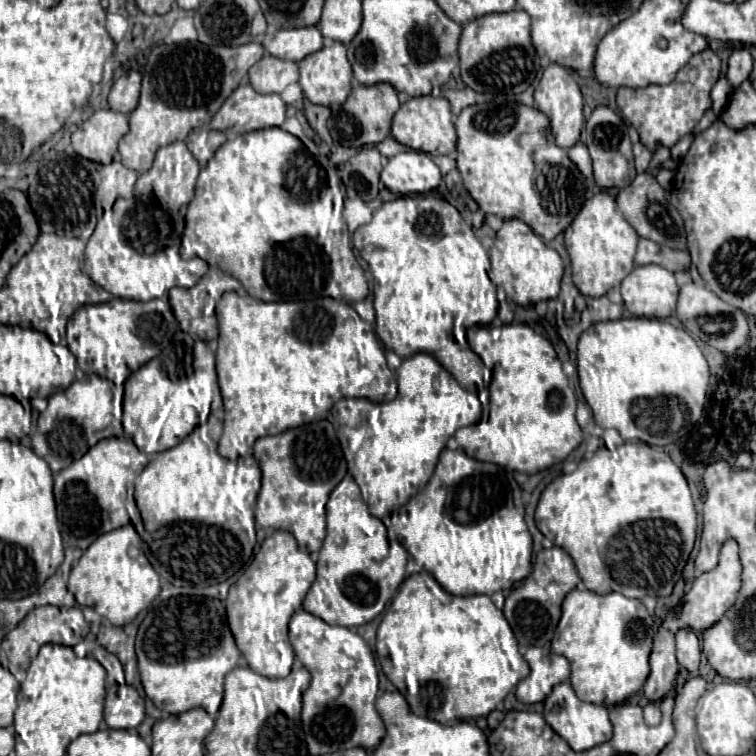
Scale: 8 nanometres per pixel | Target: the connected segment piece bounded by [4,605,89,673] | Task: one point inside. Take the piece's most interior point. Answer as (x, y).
(57, 625)

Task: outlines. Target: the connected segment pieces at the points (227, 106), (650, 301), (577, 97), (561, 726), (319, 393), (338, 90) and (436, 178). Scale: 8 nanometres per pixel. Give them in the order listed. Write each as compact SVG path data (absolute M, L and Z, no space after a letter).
M240 85L214 115L210 129L242 135L266 127L280 127L286 119L286 103L280 95L260 95L252 85Z
M660 265L634 267L634 271L622 281L622 299L624 307L634 317L666 319L676 311L676 277Z
M550 63L544 69L540 85L536 87L536 93L534 93L534 101L536 101L536 107L540 111L544 111L544 115L548 115L556 143L560 143L560 147L564 147L564 149L576 145L580 139L582 125L584 125L584 111L582 111L584 99L582 99L578 83L574 81L574 77L568 73L566 67L558 65L558 63Z
M568 681L558 683L552 689L552 693L546 697L546 701L544 701L544 719L562 739L566 739L566 743L576 753L592 749L600 743L606 743L612 737L612 723L608 719L608 709L604 705L594 705L594 703L580 701Z
M228 291L216 303L216 317L220 327L216 371L224 399L224 435L218 443L218 453L226 459L246 455L258 437L278 435L292 427L312 423L312 419L326 419L330 411L328 407L342 398L364 397L374 403L382 403L392 401L397 395L396 377L386 365L384 349L374 327L360 319L352 305L344 301L324 297L324 301L318 301L314 307L314 323L308 325L302 317L306 327L300 327L298 303L256 301Z
M332 43L300 63L300 87L310 103L334 105L344 103L352 89L352 67L342 43Z
M402 151L388 159L380 173L380 181L388 191L408 195L408 193L428 193L442 181L438 165L422 151Z

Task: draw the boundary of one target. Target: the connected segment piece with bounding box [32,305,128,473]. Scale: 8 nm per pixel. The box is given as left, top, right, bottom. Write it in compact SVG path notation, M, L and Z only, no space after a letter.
M88 305L80 307L68 321L66 341L68 349L74 353L78 361L78 367L85 373L84 381L74 381L68 389L52 395L48 399L46 413L42 413L38 421L38 431L32 433L32 449L36 449L36 453L48 461L54 473L68 467L72 461L80 459L88 451L88 445L92 447L104 438L123 435L122 403L124 385L128 377L124 379L122 385L116 385L106 377L104 349L108 349L108 345L106 341L102 341L92 333L88 321Z

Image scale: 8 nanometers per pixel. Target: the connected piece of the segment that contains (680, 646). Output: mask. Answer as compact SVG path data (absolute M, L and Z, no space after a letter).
M680 629L676 633L676 659L678 663L696 673L700 665L700 641L692 629Z

